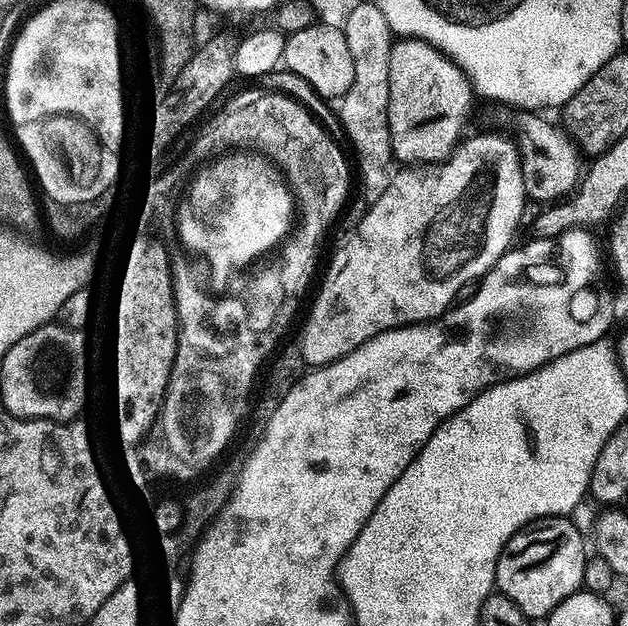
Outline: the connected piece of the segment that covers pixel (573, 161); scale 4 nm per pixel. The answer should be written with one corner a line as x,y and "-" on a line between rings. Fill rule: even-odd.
527,111
519,121
519,162
521,163
521,179
528,198
540,203
555,203
566,198
580,184
579,169
580,146
575,137
565,128
546,121
546,116

